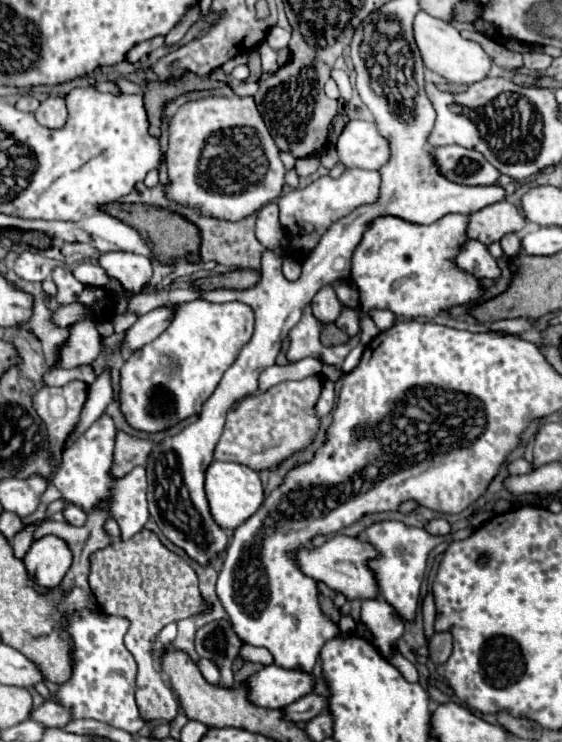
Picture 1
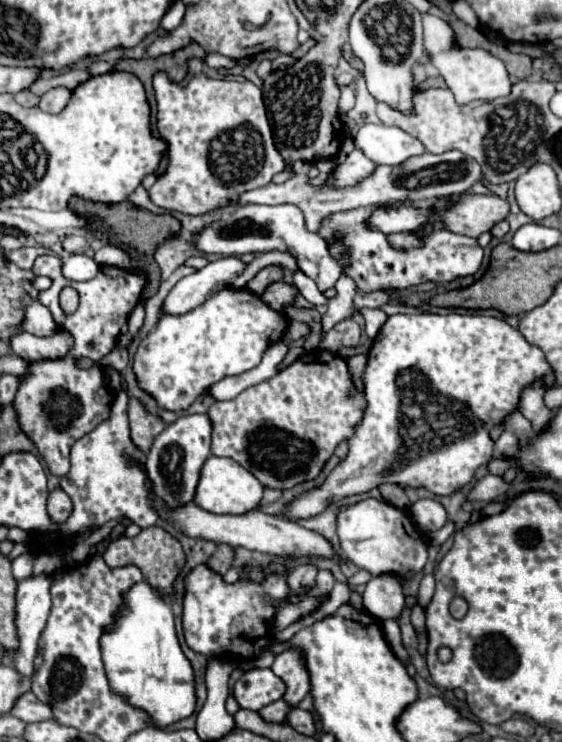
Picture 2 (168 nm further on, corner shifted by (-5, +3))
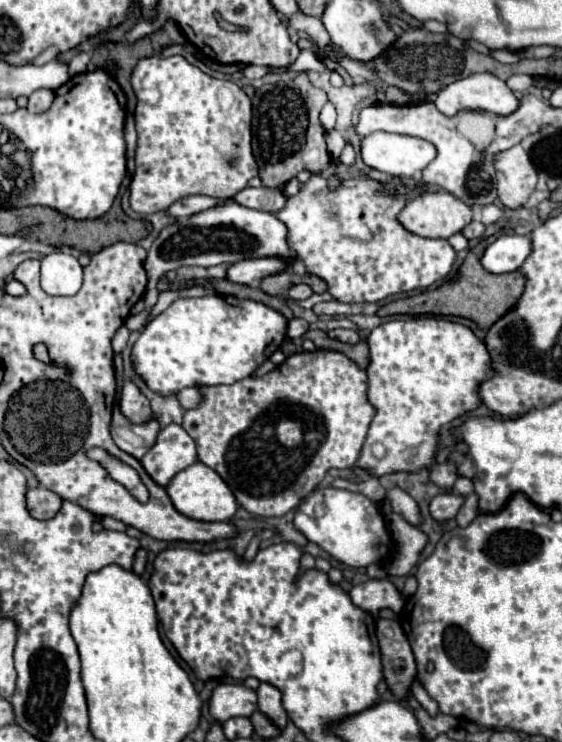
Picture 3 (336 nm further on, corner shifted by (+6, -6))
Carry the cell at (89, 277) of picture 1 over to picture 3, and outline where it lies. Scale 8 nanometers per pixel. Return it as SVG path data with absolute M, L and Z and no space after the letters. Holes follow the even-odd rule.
M56 252L42 258L40 284L48 294L72 296L82 288L82 266L70 254Z

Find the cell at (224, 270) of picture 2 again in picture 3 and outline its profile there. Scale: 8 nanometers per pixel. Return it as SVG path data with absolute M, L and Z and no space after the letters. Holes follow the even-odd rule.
M260 258L260 260L240 260L228 268L226 280L234 284L256 284L268 274L286 270L288 262L282 258Z

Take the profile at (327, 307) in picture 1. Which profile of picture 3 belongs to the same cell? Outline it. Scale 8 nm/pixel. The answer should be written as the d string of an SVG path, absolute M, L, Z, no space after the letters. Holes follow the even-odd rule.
M226 202L226 206L216 206L166 226L154 240L144 262L144 270L148 274L148 288L144 294L146 308L126 320L128 330L142 330L146 326L146 318L158 300L156 286L168 270L178 270L180 266L218 266L224 262L234 264L246 258L284 258L292 268L298 262L298 254L288 244L288 226L270 212L248 210L236 202Z

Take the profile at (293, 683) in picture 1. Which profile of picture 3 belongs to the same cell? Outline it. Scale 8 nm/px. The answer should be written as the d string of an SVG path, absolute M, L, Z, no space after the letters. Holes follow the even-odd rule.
M220 684L210 696L210 714L218 722L226 722L234 716L252 716L256 710L256 690L244 684Z

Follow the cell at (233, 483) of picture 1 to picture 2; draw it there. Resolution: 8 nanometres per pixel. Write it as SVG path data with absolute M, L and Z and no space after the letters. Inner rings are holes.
M211 455L201 469L193 501L195 505L199 505L209 513L239 515L239 513L247 513L247 509L255 509L261 497L263 497L263 485L251 473L247 473L247 469L243 469L237 461L231 461L227 457Z

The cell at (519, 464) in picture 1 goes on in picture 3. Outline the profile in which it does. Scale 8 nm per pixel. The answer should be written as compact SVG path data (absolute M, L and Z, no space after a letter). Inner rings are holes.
M460 476L460 478L456 480L452 492L454 492L454 494L464 494L464 496L468 496L470 492L474 492L474 482L472 482L470 478L466 478L466 476Z

